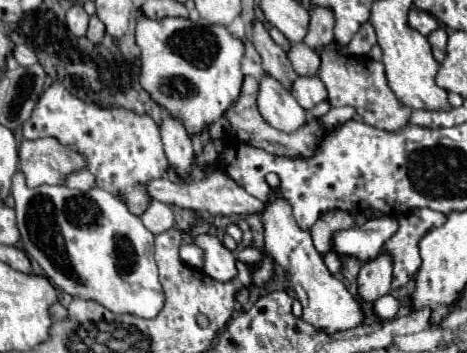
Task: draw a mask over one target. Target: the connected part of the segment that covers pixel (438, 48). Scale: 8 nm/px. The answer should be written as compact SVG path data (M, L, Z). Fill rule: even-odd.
M438 27L436 31L432 31L432 35L428 35L428 41L430 41L430 45L432 45L434 59L436 59L438 63L442 63L442 59L444 59L446 39L448 39L448 35L446 35L446 29L444 29L444 27Z

